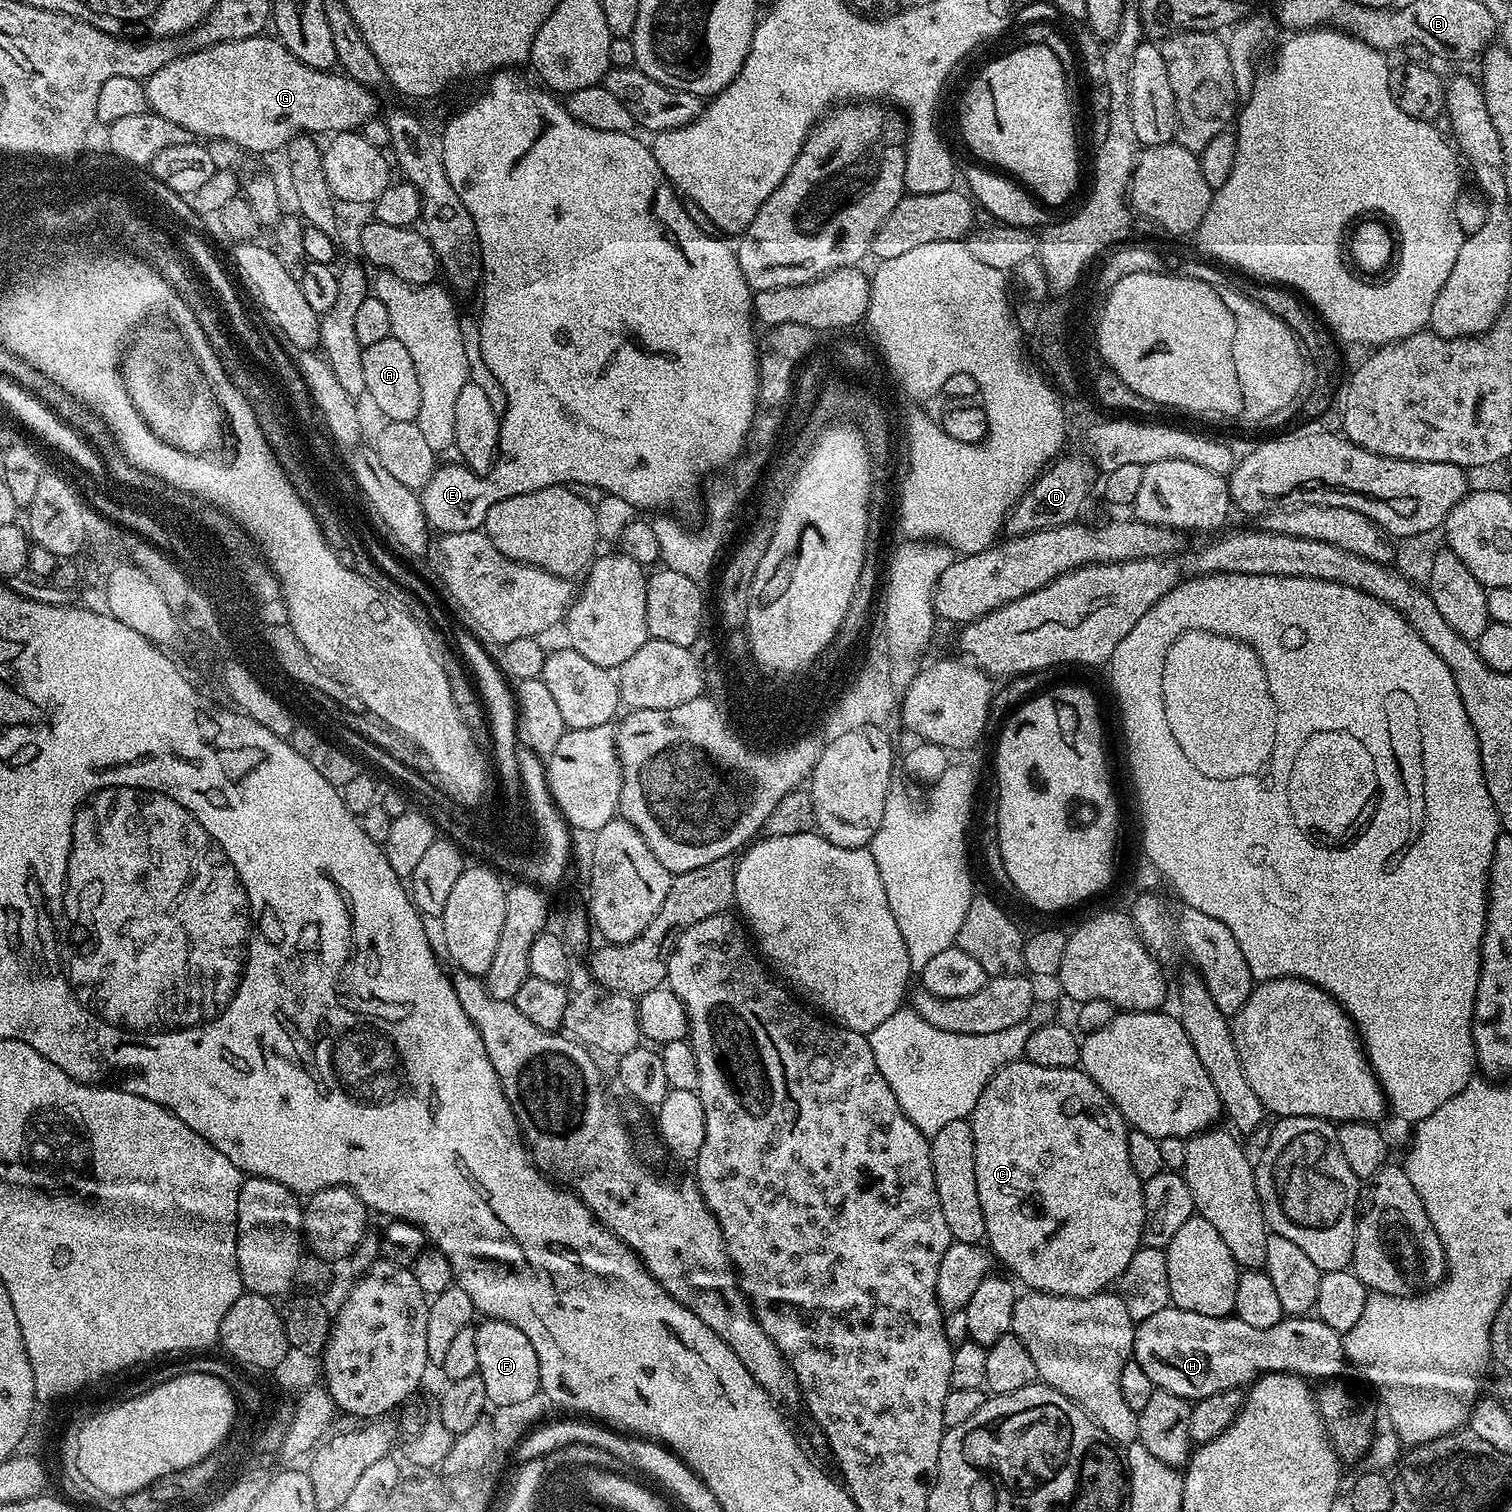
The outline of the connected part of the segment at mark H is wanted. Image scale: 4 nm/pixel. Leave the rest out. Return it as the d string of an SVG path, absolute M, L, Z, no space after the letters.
M1169 1306L1158 1310L1158 1314L1150 1314L1150 1318L1139 1321L1135 1330L1132 1356L1138 1366L1146 1370L1150 1382L1159 1391L1178 1394L1178 1398L1189 1402L1210 1398L1210 1394L1218 1394L1231 1388L1243 1389L1267 1372L1291 1372L1294 1376L1303 1376L1312 1382L1328 1382L1339 1377L1336 1375L1343 1370L1344 1364L1346 1368L1341 1333L1330 1330L1326 1322L1308 1314L1286 1318L1278 1322L1278 1326L1270 1326L1270 1330L1257 1330L1255 1326L1249 1326L1232 1314L1207 1316Z

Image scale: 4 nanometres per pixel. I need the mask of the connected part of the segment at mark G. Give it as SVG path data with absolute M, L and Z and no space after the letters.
M261 34L250 38L242 38L241 40L223 40L220 44L211 44L209 48L185 51L176 59L171 60L166 66L162 66L162 70L158 70L153 76L148 77L144 84L144 99L147 107L162 118L170 118L170 122L178 122L178 126L182 126L187 132L192 133L193 137L204 138L200 136L206 136L205 138L209 141L225 139L226 142L236 143L238 147L248 154L261 154L270 150L277 150L278 147L287 145L289 140L292 140L293 137L300 133L317 134L316 132L328 132L327 134L335 134L338 132L355 132L362 129L368 120L377 115L377 93L373 89L352 80L339 71L311 68L302 62L298 62L298 58L294 58L294 54L290 54L290 50L286 50L286 46L281 44L279 39L269 36L268 34Z

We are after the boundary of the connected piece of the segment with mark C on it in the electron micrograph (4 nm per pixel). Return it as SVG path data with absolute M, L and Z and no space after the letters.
M1023 1058L1015 1060L1012 1064L1004 1064L998 1071L992 1075L990 1082L986 1082L986 1086L982 1090L982 1094L978 1094L978 1102L974 1106L970 1123L974 1130L974 1170L978 1178L978 1202L982 1202L982 1214L986 1217L986 1244L990 1249L993 1257L997 1261L1000 1260L1013 1272L1011 1275L1028 1290L1037 1292L1049 1292L1050 1294L1058 1294L1059 1296L1093 1296L1099 1292L1105 1291L1109 1286L1115 1285L1119 1281L1120 1276L1126 1270L1126 1266L1130 1266L1130 1258L1134 1258L1134 1254L1142 1247L1142 1230L1144 1229L1144 1185L1140 1179L1140 1175L1134 1170L1134 1166L1130 1164L1130 1146L1128 1145L1128 1133L1130 1125L1124 1119L1124 1115L1112 1105L1112 1100L1100 1087L1094 1083L1085 1072L1079 1067L1074 1068L1051 1068L1050 1066L1038 1066L1034 1062Z

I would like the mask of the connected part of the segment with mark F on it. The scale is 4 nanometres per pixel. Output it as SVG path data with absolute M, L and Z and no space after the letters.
M481 1319L475 1325L478 1342L478 1374L486 1385L486 1398L489 1405L500 1410L514 1409L516 1402L525 1402L535 1392L540 1392L540 1363L538 1354L534 1354L534 1346L530 1346L530 1338L518 1330L518 1326L510 1326L510 1322Z

